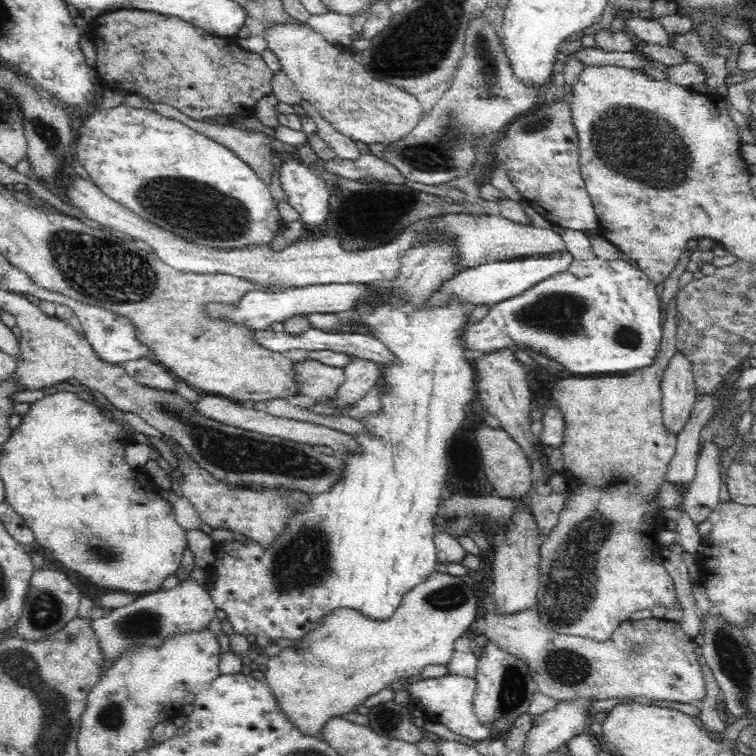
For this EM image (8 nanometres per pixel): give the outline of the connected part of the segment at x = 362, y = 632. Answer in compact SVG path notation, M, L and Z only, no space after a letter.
M435 571L425 581L422 581L420 584L415 584L402 597L400 604L394 609L394 612L391 612L390 616L385 619L374 619L372 617L368 617L365 612L362 612L357 608L346 607L333 608L330 612L319 616L315 620L315 623L311 625L309 629L306 629L306 632L303 632L300 638L296 639L296 642L292 642L290 646L281 648L278 655L264 658L264 660L262 660L262 663L264 664L264 672L268 681L267 684L270 686L270 689L274 694L276 694L278 701L282 704L282 707L285 708L286 713L290 715L290 719L298 724L298 727L302 732L312 733L316 736L321 734L324 726L330 718L346 714L347 712L354 712L358 706L364 705L370 697L375 696L378 692L399 684L399 681L404 680L404 678L407 680L409 677L420 674L424 666L428 664L447 665L454 650L453 642L458 640L458 638L467 632L470 627L477 625L477 618L478 606L475 589L461 577Z

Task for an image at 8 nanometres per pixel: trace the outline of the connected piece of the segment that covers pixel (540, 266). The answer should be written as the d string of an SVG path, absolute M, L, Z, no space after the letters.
M556 250L556 252L540 256L484 264L478 268L472 268L472 270L466 271L460 276L456 276L454 280L450 280L450 283L447 283L444 290L437 296L434 296L433 300L434 303L443 303L443 298L454 291L473 306L476 304L494 305L501 300L516 296L519 292L526 290L526 288L539 280L553 275L555 272L560 272L570 264L570 260L572 260L572 256L568 251Z

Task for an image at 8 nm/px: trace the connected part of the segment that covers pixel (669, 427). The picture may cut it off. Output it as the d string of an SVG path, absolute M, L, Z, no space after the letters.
M676 353L667 364L659 382L659 424L670 436L680 434L695 404L689 364Z

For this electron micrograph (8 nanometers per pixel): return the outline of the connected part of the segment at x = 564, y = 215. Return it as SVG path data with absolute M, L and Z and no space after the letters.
M564 101L554 102L534 110L529 115L513 121L505 132L502 140L493 146L494 155L503 168L506 169L512 185L530 204L536 213L544 216L552 226L566 230L598 230L598 218L594 215L591 199L587 194L584 182L578 168L578 139L571 123L569 105Z

